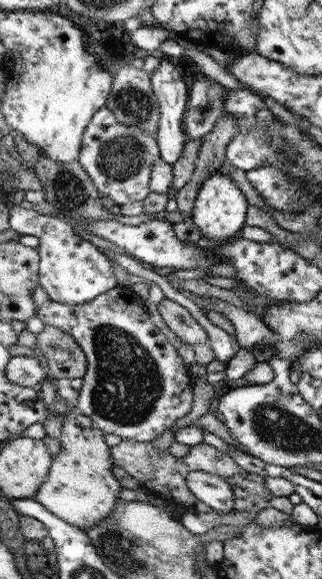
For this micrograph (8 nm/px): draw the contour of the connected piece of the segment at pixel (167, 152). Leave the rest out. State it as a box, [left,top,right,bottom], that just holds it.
[150,58,189,165]

